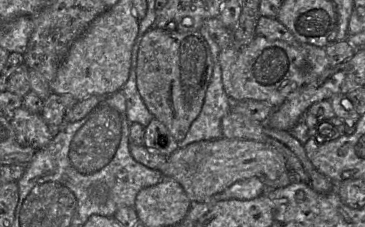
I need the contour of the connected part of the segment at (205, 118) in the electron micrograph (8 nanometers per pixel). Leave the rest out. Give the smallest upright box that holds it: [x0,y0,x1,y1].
[178,39,233,148]

